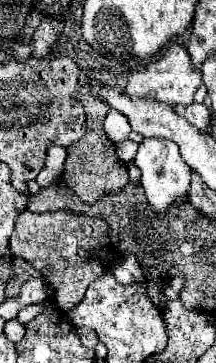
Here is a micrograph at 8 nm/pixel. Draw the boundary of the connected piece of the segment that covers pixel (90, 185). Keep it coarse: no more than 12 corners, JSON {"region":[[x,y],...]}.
{"region":[[78,94],[84,138],[68,146],[62,180],[86,204],[116,194],[128,170],[102,130],[108,104]]}

